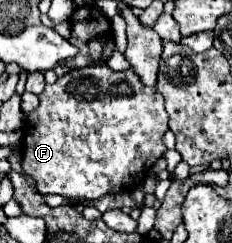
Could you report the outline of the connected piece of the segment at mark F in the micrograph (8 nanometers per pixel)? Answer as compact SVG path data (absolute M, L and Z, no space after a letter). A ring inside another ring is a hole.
M105 64L67 72L55 84L47 84L39 96L39 106L23 122L21 168L35 180L41 194L59 194L73 202L97 200L105 194L135 190L149 168L163 156L163 134L167 132L167 112L161 94L145 86L133 70L115 72Z

